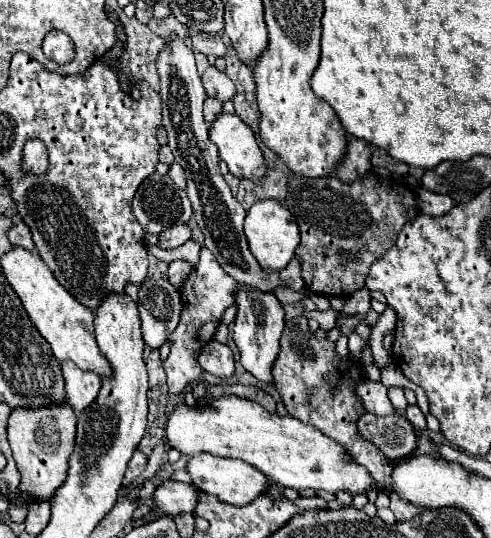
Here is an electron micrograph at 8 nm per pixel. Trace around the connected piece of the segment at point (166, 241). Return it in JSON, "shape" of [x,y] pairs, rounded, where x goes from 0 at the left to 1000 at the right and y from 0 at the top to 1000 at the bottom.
{"shape":[[[375,416],[375,420],[354,420],[346,428],[334,428],[326,439],[322,439],[322,457],[330,465],[350,465],[350,461],[363,461],[371,457],[383,442],[387,442],[387,420]]]}

